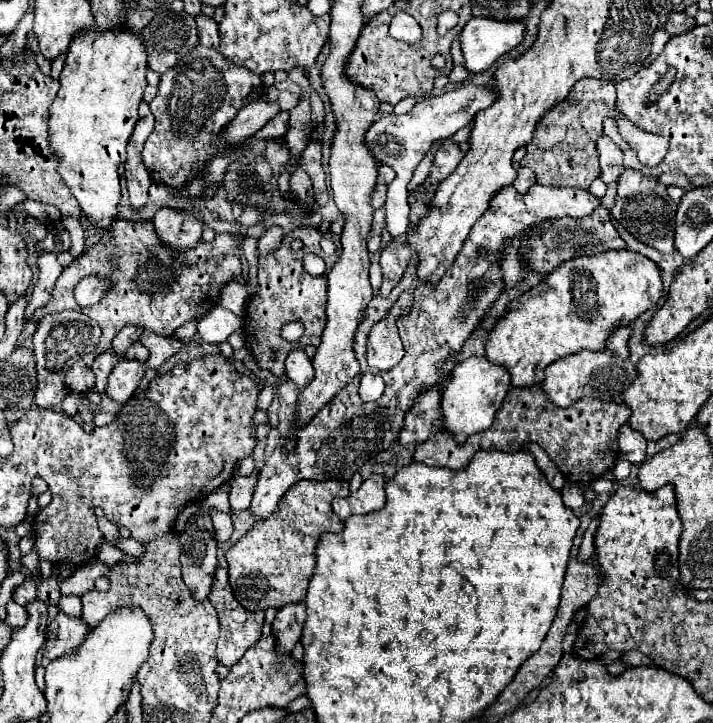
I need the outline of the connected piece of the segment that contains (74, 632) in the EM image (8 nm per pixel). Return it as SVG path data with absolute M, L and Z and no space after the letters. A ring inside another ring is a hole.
M58 614L50 624L50 640L46 644L44 656L50 660L62 658L68 652L80 648L88 636L88 626L82 618L70 618L66 614Z

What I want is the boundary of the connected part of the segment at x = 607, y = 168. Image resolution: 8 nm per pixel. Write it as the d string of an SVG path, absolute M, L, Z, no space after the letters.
M602 136L598 140L596 148L598 148L598 154L600 154L600 168L602 168L600 178L604 180L604 184L618 180L620 174L624 172L622 150L612 140L608 140L608 136Z

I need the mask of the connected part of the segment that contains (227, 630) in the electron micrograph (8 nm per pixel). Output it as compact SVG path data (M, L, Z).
M226 568L216 570L214 582L212 582L212 592L210 592L208 600L216 608L218 620L220 620L220 638L218 638L218 648L216 648L218 662L224 664L224 666L234 666L244 656L244 652L260 640L262 624L264 624L264 612L262 610L260 612L250 612L234 598L234 592L232 592L230 582L228 582L228 570Z

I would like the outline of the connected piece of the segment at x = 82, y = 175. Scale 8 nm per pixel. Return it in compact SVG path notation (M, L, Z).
M92 26L74 36L60 74L58 96L50 106L50 146L60 160L58 172L74 198L80 202L88 222L98 226L102 232L110 232L116 222L118 202L122 198L118 168L124 162L124 146L138 120L138 104L142 102L144 88L148 86L146 70L148 52L140 34L130 32L128 28L120 28L118 32L98 32L96 26Z

